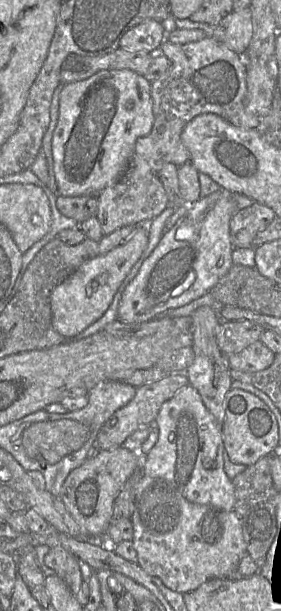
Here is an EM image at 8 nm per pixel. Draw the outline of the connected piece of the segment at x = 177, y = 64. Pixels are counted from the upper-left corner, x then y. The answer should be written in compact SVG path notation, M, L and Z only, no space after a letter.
M210 31L202 40L185 44L165 39L158 52L170 60L171 66L151 83L153 127L149 135L138 138L135 143L135 153L143 157L156 174L165 163L181 166L190 162L181 133L186 124L200 114L214 113L237 127L258 128L262 118L245 108L247 70L243 56L218 41Z

